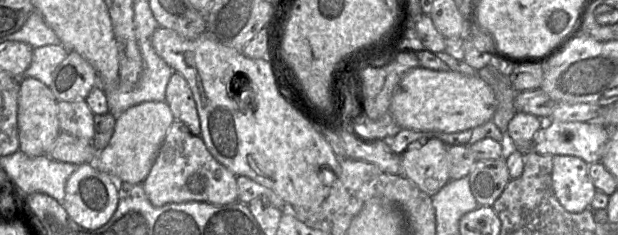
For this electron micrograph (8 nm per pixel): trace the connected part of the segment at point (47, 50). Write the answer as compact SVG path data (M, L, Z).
M62 44L34 48L32 61L23 77L36 78L50 87L57 66L67 57L69 50Z

